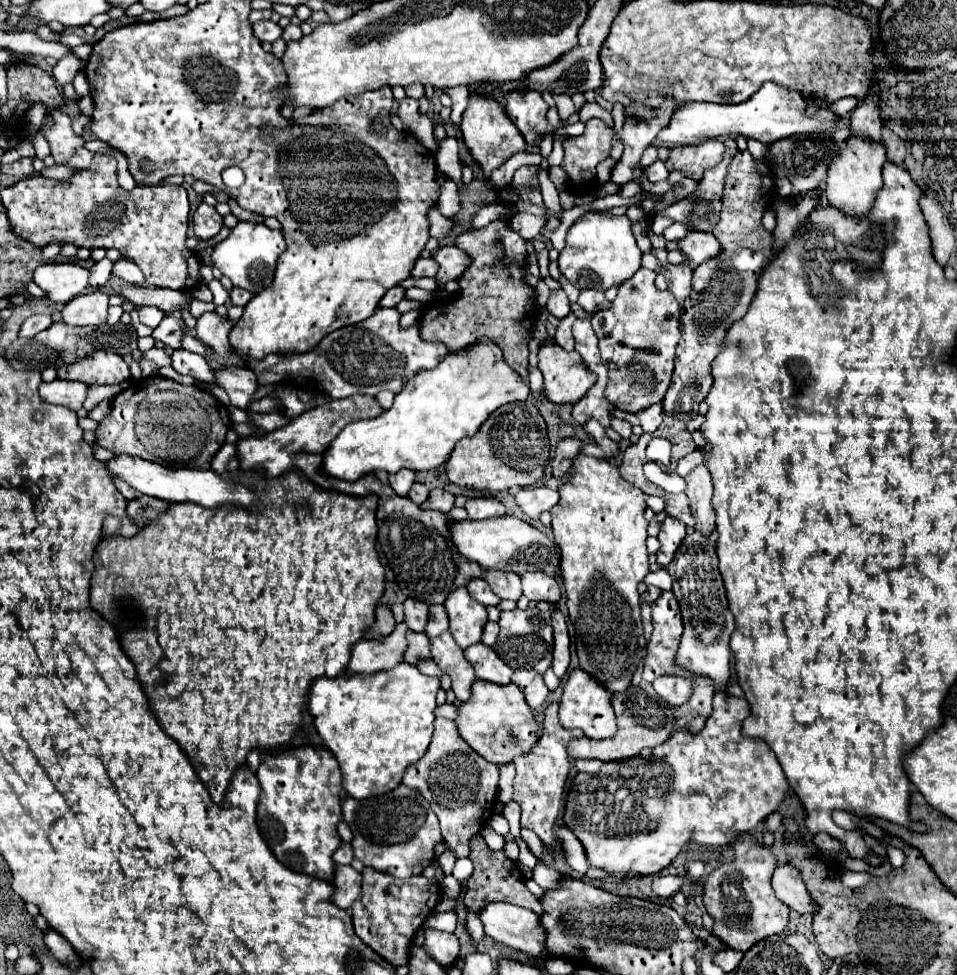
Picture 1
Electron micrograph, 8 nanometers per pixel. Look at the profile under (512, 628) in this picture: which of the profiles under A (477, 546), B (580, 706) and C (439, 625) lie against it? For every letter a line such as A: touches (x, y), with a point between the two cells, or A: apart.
A: apart
B: apart
C: apart

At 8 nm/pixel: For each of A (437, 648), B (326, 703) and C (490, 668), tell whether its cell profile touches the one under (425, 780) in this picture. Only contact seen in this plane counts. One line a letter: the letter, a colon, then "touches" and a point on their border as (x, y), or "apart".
A: apart
B: touches (424, 752)
C: apart

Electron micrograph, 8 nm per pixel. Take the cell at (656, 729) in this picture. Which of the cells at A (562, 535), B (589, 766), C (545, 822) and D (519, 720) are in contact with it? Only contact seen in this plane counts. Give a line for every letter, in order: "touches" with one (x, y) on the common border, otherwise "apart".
A: touches (622, 691)
B: touches (589, 758)
C: touches (569, 743)
D: apart

